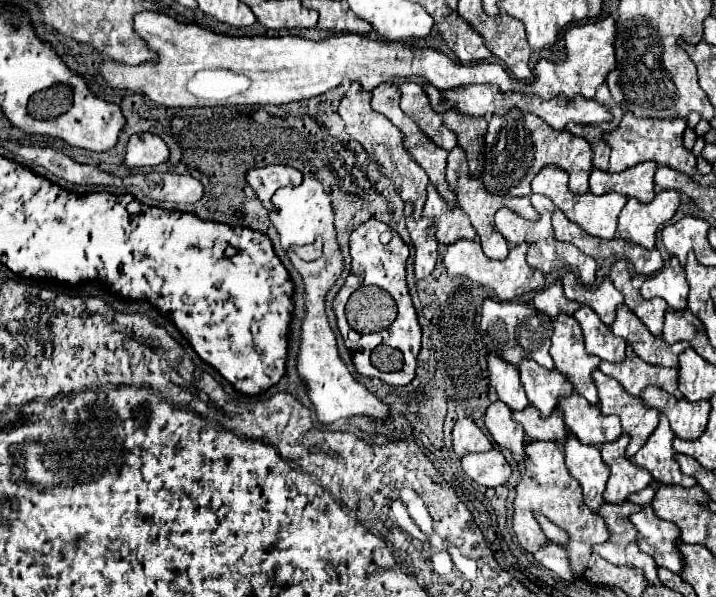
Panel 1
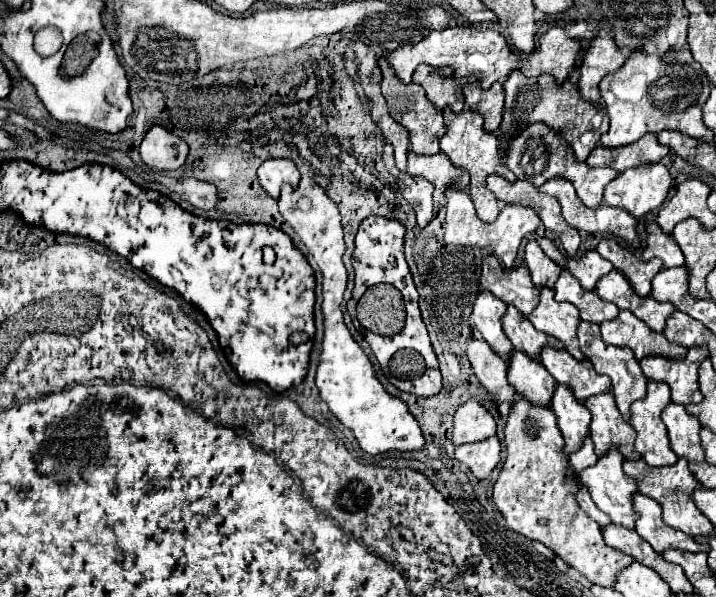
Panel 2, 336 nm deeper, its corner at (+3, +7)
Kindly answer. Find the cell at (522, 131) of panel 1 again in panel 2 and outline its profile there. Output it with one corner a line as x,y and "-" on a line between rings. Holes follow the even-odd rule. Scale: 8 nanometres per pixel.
515,70
503,84
505,88
505,108
503,108
503,120
499,126
499,156
501,162
507,156
509,140
517,132
523,132
525,126
543,122
549,128
553,128
575,152
577,160
585,162
589,152
600,144
602,133
609,129
609,118
602,106
591,106
579,98
579,90
571,80
565,80
563,84
557,84
553,76
541,74
537,78
527,78
519,70
-
597,133
597,134
596,134

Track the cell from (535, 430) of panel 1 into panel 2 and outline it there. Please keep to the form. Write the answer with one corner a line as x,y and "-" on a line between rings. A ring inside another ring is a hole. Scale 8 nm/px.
511,352
511,362
507,370
509,384
529,400
529,404
537,404
539,408
549,408
555,392
555,380
541,368
537,360
525,356
525,352

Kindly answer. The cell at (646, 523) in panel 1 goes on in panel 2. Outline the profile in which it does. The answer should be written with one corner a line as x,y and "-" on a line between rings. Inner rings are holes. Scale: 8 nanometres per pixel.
615,448
609,450
603,458
599,458
595,466
585,468
579,474
579,480
581,480
581,484
585,484
589,488
589,494
593,498
593,502
597,504
597,508
603,510
611,518
613,524
635,530
637,512
633,512
633,496
637,492
637,482
631,476
625,476
625,472
623,472
623,456

